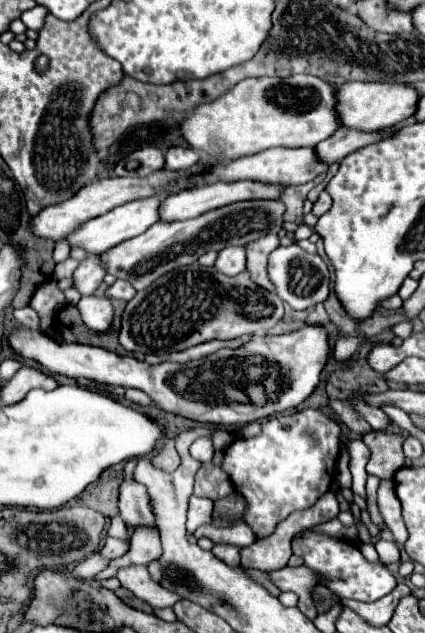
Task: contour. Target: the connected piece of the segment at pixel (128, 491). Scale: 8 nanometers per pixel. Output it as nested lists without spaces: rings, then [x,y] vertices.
[[[129,461],[125,465],[127,473],[125,473],[125,481],[121,485],[121,495],[119,495],[121,519],[131,529],[141,527],[143,523],[155,525],[155,513],[151,513],[149,493],[145,489],[145,485],[131,479],[131,469],[135,469],[135,461]]]

